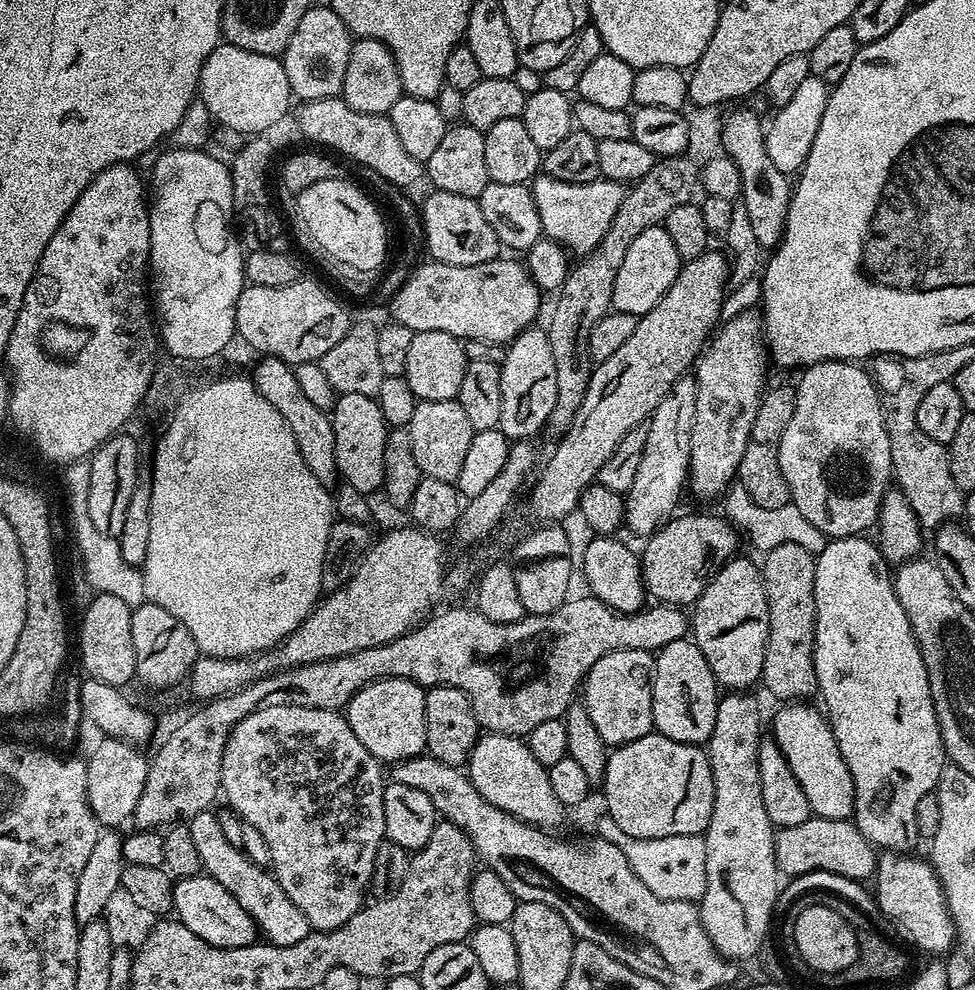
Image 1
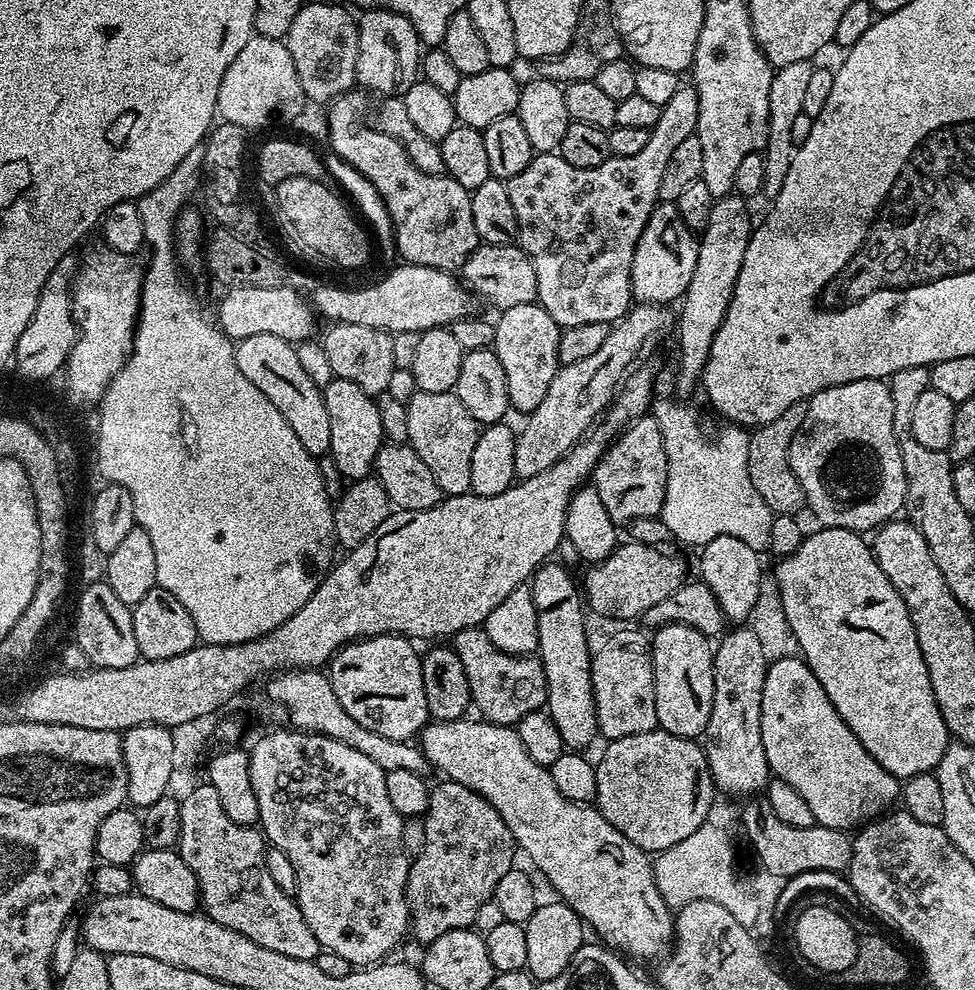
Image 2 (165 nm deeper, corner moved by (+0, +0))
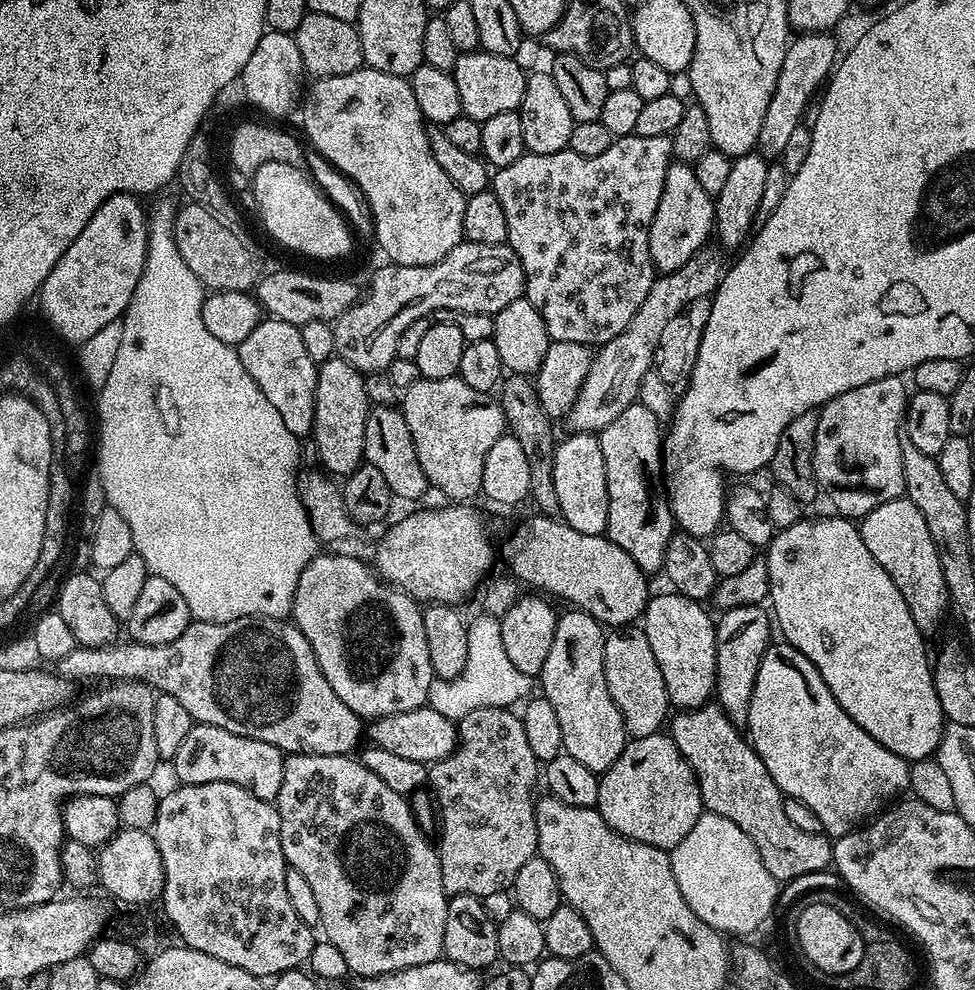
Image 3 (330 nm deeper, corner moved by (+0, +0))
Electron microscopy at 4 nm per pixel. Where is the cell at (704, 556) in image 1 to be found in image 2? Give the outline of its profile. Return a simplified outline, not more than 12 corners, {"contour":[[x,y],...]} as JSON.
{"contour":[[621,543],[587,570],[587,607],[632,622],[688,568],[655,544]]}

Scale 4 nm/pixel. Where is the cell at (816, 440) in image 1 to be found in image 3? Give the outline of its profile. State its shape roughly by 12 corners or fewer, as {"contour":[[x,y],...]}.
{"contour":[[899,375],[819,409],[814,474],[862,518],[905,495]]}

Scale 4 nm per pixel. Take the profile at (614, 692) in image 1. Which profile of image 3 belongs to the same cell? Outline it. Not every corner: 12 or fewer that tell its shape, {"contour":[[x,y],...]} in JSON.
{"contour":[[643,627],[604,638],[606,686],[629,737],[670,716]]}

